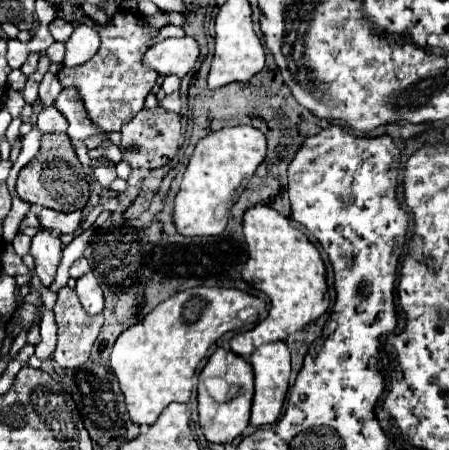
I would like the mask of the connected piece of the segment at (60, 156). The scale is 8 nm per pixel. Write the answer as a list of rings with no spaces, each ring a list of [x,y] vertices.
[[[42,134],[38,154],[18,174],[16,192],[24,202],[58,212],[74,212],[86,206],[90,196],[90,184],[66,134]]]

